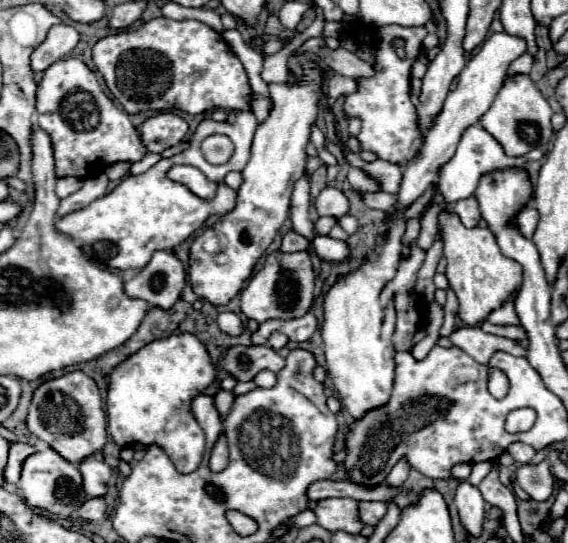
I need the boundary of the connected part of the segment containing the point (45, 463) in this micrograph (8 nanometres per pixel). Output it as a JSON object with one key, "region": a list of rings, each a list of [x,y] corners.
{"region":[[[41,449],[33,457],[27,457],[17,489],[29,507],[45,509],[57,519],[69,519],[71,513],[77,511],[87,501],[87,493],[83,491],[79,469],[69,461],[65,461],[61,455],[57,455],[53,449]]]}

